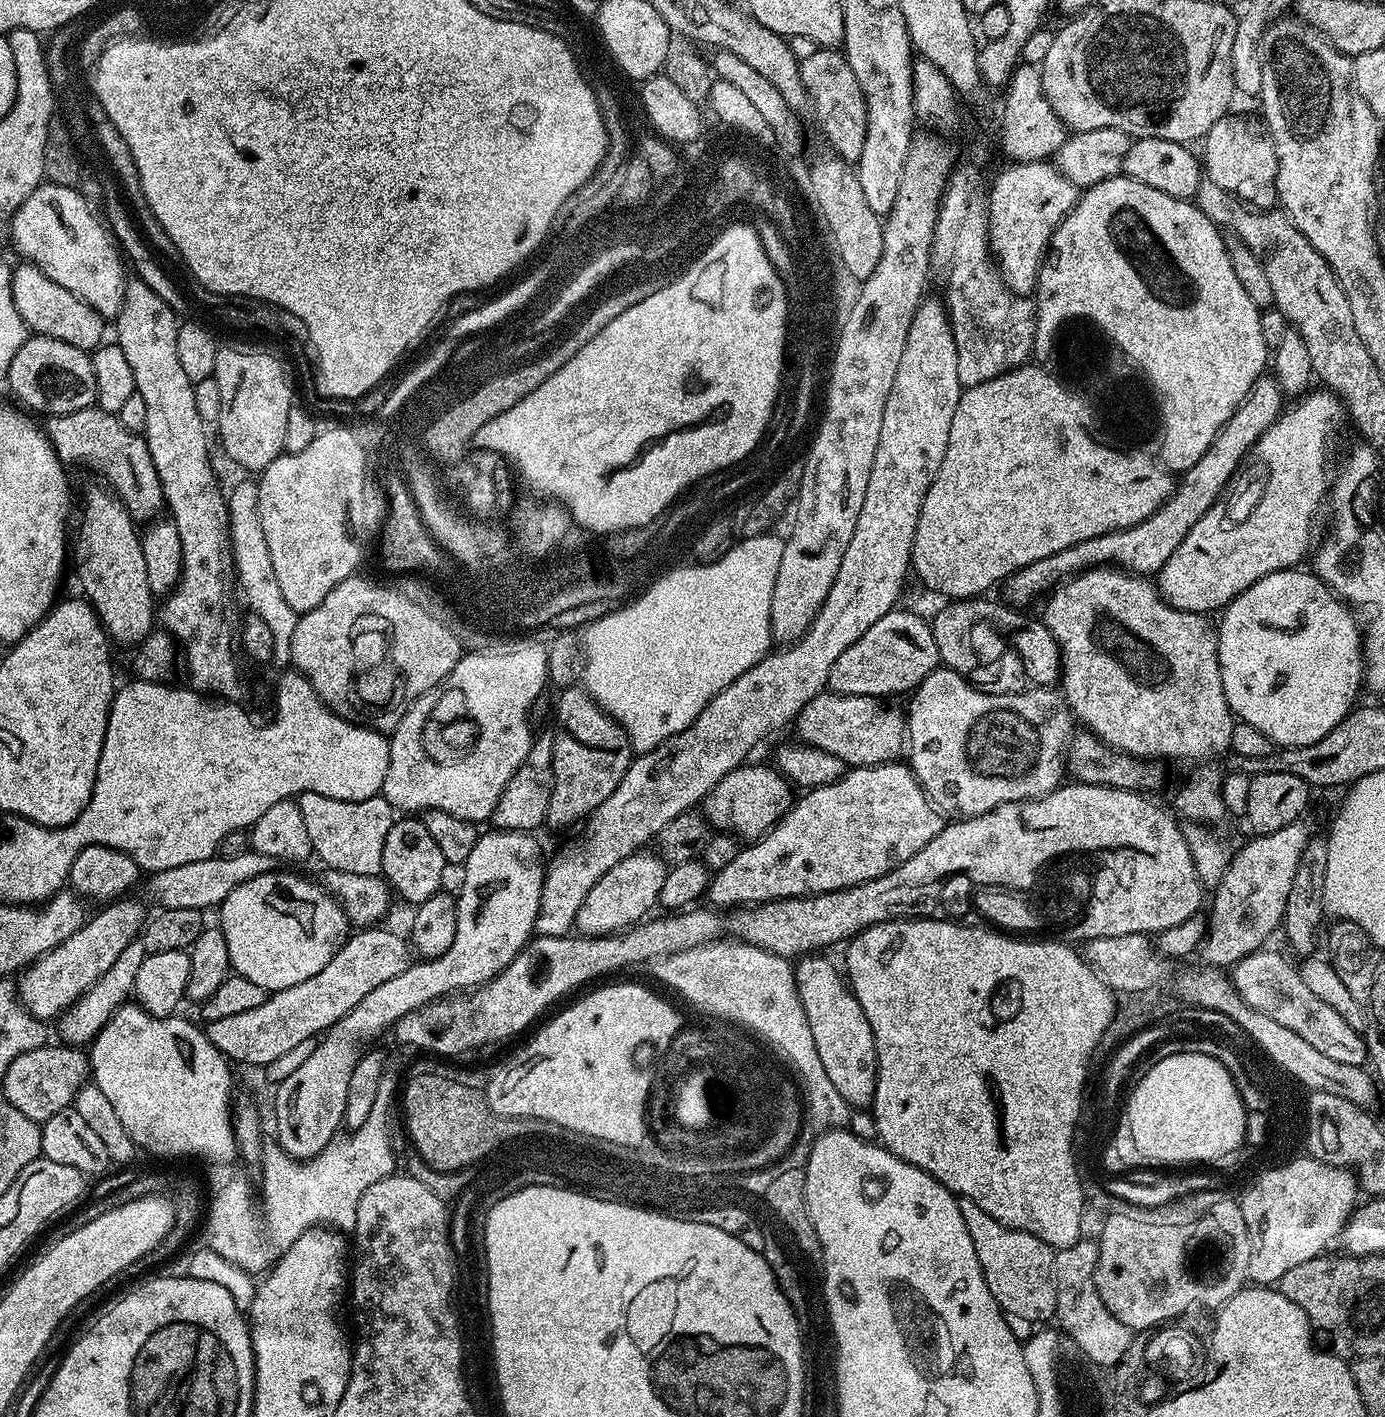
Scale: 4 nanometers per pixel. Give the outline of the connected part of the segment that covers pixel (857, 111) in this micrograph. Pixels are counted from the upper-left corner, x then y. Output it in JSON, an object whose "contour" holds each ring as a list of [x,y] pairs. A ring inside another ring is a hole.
{"contour":[[[817,47],[808,57],[800,60],[800,77],[802,86],[806,86],[811,111],[816,111],[816,120],[828,139],[828,144],[833,153],[842,160],[855,162],[862,154],[862,142],[866,142],[866,102],[862,94],[862,86],[858,86],[858,78],[854,78],[854,70],[850,70],[848,59],[843,51],[830,48]]]}

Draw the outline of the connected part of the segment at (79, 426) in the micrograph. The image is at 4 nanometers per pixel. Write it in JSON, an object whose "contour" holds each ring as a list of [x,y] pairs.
{"contour":[[[93,406],[74,410],[65,416],[50,416],[46,420],[46,435],[65,465],[85,464],[101,472],[103,483],[122,501],[133,520],[152,522],[161,515],[165,507],[164,491],[158,470],[154,470],[154,458],[150,458],[148,443],[141,433],[126,430],[117,413]]]}

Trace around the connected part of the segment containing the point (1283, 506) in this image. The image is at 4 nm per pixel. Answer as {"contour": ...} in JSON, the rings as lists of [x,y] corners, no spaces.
{"contour":[[[1327,390],[1309,391],[1301,395],[1293,406],[1285,407],[1280,417],[1274,421],[1268,430],[1260,435],[1259,449],[1263,457],[1267,458],[1272,471],[1272,480],[1269,484],[1269,497],[1264,496],[1265,502],[1256,508],[1256,516],[1244,524],[1244,528],[1236,528],[1236,532],[1222,534],[1214,530],[1212,519],[1203,516],[1182,538],[1182,546],[1170,554],[1170,562],[1162,566],[1158,573],[1158,587],[1160,596],[1170,606],[1187,612],[1203,612],[1212,614],[1212,611],[1227,608],[1228,603],[1238,594],[1242,594],[1254,582],[1266,578],[1266,574],[1281,572],[1287,568],[1296,568],[1309,559],[1314,548],[1312,531],[1316,528],[1316,519],[1320,516],[1320,507],[1325,507],[1330,496],[1330,472],[1328,476],[1328,439],[1336,428],[1340,419],[1345,419],[1346,409],[1339,396]]]}

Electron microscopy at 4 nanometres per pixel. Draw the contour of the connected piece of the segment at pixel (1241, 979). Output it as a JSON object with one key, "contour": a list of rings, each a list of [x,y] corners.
{"contour":[[[1264,948],[1253,952],[1237,962],[1230,974],[1230,979],[1241,998],[1252,1008],[1265,1013],[1268,1017],[1281,1022],[1282,1026],[1294,1030],[1294,1034],[1306,1038],[1310,1046],[1318,1049],[1318,1054],[1334,1058],[1334,1062],[1363,1065],[1366,1060],[1366,1040],[1334,1010],[1326,1006],[1318,994],[1310,991],[1310,986],[1300,977],[1299,967],[1282,955]]]}

